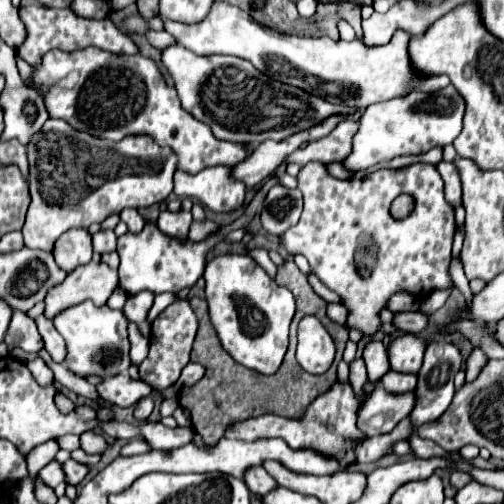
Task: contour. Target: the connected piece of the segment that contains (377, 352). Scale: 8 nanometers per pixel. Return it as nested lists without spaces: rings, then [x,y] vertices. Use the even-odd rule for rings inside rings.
[[[373,340],[365,346],[363,350],[363,360],[367,364],[367,372],[369,372],[369,382],[377,384],[381,382],[381,378],[391,370],[389,366],[389,356],[385,346],[379,340]]]

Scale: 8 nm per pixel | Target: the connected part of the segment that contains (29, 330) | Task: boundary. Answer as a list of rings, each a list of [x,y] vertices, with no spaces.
[[[19,310],[13,312],[11,326],[5,336],[5,344],[19,346],[25,352],[39,352],[45,348],[35,320],[31,320],[25,312],[19,312]]]

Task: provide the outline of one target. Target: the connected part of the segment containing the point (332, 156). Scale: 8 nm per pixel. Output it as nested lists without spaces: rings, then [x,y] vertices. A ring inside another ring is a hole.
[[[351,118],[343,120],[329,136],[301,146],[293,154],[289,154],[283,162],[299,166],[305,166],[309,162],[321,162],[321,164],[341,162],[341,158],[345,158],[345,154],[349,154],[351,150],[351,138],[355,132],[357,132],[357,122]]]

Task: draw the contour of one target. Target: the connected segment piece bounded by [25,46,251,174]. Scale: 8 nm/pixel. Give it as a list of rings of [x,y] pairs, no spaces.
[[[93,46],[77,52],[51,50],[33,66],[33,74],[25,84],[41,94],[51,118],[65,120],[75,130],[113,142],[125,136],[149,136],[159,146],[169,146],[179,158],[177,170],[187,174],[197,174],[209,166],[231,168],[251,156],[245,144],[219,140],[209,126],[197,122],[183,108],[175,86],[165,82],[159,66],[141,54],[119,56]]]

